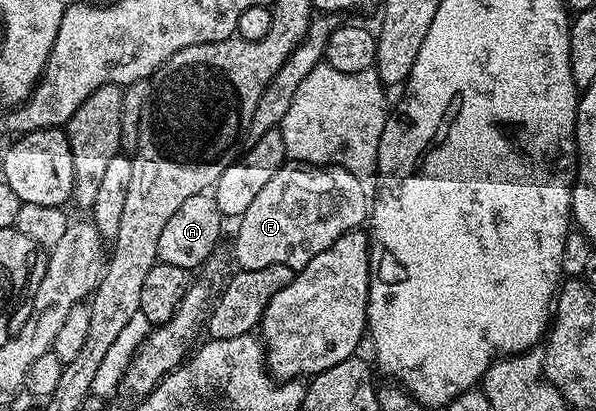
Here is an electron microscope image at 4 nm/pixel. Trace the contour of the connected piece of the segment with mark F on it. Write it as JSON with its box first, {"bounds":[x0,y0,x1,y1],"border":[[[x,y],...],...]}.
{"bounds":[235,163,369,271],"border":[[[285,163],[265,183],[265,187],[253,198],[249,211],[238,218],[239,230],[235,233],[235,261],[239,269],[257,271],[257,267],[273,267],[273,263],[285,263],[296,271],[304,269],[325,247],[333,247],[341,235],[360,228],[369,217],[369,193],[363,190],[364,182],[354,177],[347,169],[325,165]]]}

